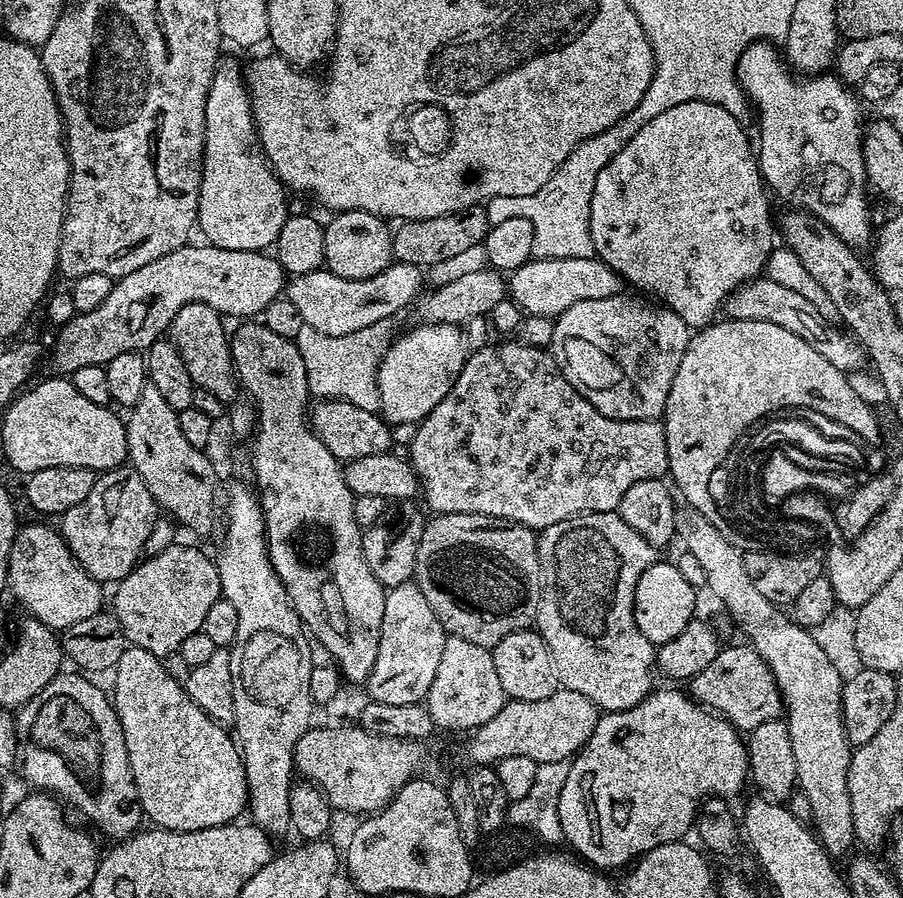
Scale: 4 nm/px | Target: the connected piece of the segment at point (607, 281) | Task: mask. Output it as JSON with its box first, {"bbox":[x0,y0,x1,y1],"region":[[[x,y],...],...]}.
{"bbox":[506,256,622,316],"region":[[[596,256],[586,258],[558,258],[527,260],[518,270],[514,270],[506,280],[508,296],[520,308],[521,313],[529,316],[561,316],[570,306],[577,302],[594,302],[594,298],[610,298],[621,295],[622,281],[620,276],[606,262]]]}

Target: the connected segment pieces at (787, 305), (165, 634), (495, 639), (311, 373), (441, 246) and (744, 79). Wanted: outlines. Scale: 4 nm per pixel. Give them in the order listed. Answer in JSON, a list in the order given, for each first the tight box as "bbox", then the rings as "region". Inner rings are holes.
[{"bbox":[723,278,866,374],"region":[[[757,278],[748,281],[741,288],[735,288],[724,301],[723,315],[729,320],[749,320],[750,322],[774,322],[774,326],[782,326],[782,330],[790,330],[790,334],[798,334],[802,342],[814,346],[822,358],[830,362],[830,366],[838,366],[846,374],[852,374],[855,368],[866,364],[866,353],[859,343],[843,327],[831,324],[816,309],[812,300],[807,300],[796,288],[783,284],[780,280],[764,280]]]},{"bbox":[114,542,221,658],"region":[[[177,542],[158,554],[141,559],[126,578],[115,585],[114,615],[125,641],[161,658],[180,651],[190,634],[200,631],[214,602],[221,599],[220,575],[216,561],[200,548]]]},{"bbox":[414,510,540,650],"region":[[[449,510],[433,515],[425,523],[418,542],[414,582],[422,590],[430,610],[438,614],[448,636],[466,638],[474,646],[491,650],[506,634],[525,631],[535,621],[540,601],[540,567],[538,566],[537,533],[525,524],[487,516],[475,510]]]},{"bbox":[295,319,396,412],"region":[[[395,319],[374,322],[374,326],[366,326],[366,330],[345,336],[318,334],[318,330],[304,324],[295,341],[298,354],[302,354],[302,362],[306,362],[309,393],[321,401],[345,400],[362,410],[376,412],[380,406],[376,375],[384,361],[385,350],[392,345],[396,323]]]},{"bbox":[392,204,489,270],"region":[[[475,204],[462,212],[451,212],[438,218],[405,220],[397,223],[392,232],[392,259],[427,270],[446,258],[466,254],[466,250],[471,248],[479,249],[483,245],[489,227],[488,210],[484,204]]]},{"bbox":[736,42,874,246],"region":[[[761,42],[759,44],[752,44],[751,47],[740,56],[740,61],[736,67],[736,79],[739,80],[740,87],[743,88],[745,96],[748,97],[751,107],[755,109],[755,111],[756,108],[760,111],[760,144],[758,140],[758,163],[760,166],[760,175],[764,177],[765,185],[767,185],[775,195],[777,192],[777,194],[788,203],[785,205],[795,206],[797,209],[810,212],[812,215],[817,216],[823,224],[828,224],[830,226],[830,230],[834,230],[834,234],[838,234],[841,239],[848,244],[859,246],[859,244],[866,243],[865,245],[867,245],[869,241],[873,239],[874,224],[872,228],[872,212],[868,209],[867,198],[864,197],[866,177],[864,174],[862,123],[860,124],[860,108],[862,109],[861,101],[854,95],[853,89],[835,74],[817,74],[805,80],[800,79],[801,81],[795,80],[795,78],[800,79],[790,71],[789,65],[782,59],[781,53],[778,51],[775,43]],[[752,76],[760,76],[760,92],[754,85],[752,85]]]}]

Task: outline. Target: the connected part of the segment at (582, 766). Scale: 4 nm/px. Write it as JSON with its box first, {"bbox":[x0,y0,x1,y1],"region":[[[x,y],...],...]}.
{"bbox":[558,687,749,870],"region":[[[657,687],[648,693],[648,697],[641,704],[630,706],[630,710],[603,713],[594,726],[594,734],[590,734],[588,741],[584,743],[583,748],[576,753],[570,763],[570,774],[566,774],[566,786],[562,786],[562,794],[558,798],[558,818],[564,831],[566,844],[573,848],[571,851],[581,861],[587,862],[593,869],[608,870],[604,868],[620,867],[623,869],[643,856],[644,853],[654,850],[654,846],[662,846],[666,842],[675,840],[684,840],[701,811],[703,801],[709,798],[733,798],[732,796],[738,795],[743,790],[744,783],[746,785],[749,783],[748,750],[738,729],[723,716],[717,716],[715,712],[705,708],[704,705],[697,704],[687,691],[679,692],[676,689],[679,687],[668,687],[672,688]]]}

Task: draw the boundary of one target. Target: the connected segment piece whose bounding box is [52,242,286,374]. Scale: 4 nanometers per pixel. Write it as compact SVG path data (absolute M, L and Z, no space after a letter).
M195 242L183 244L178 250L162 254L162 258L154 258L154 262L134 270L134 274L119 277L113 283L110 294L106 294L106 302L102 302L102 306L94 306L94 310L79 313L62 325L57 331L60 333L56 336L56 345L52 348L52 364L60 371L57 373L70 374L74 370L82 370L82 366L95 364L106 366L114 358L118 358L118 354L147 350L155 340L161 339L171 329L178 310L182 310L182 306L187 304L205 304L224 318L256 318L285 291L286 273L275 255L264 250L251 252L214 248L207 242L201 245L199 248Z

